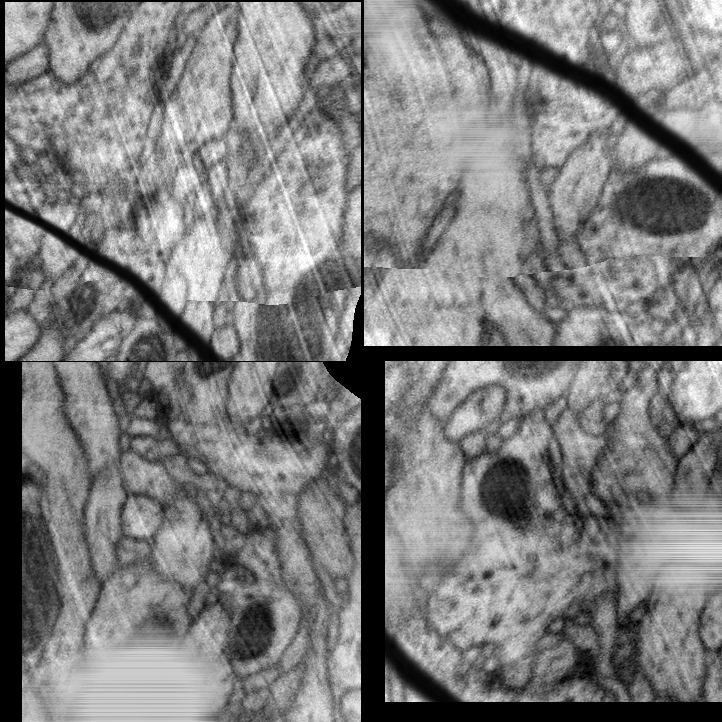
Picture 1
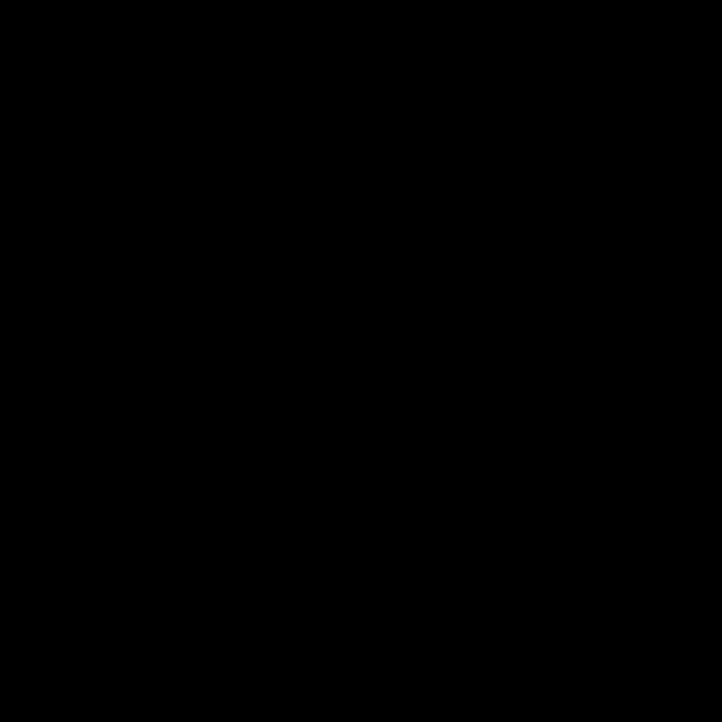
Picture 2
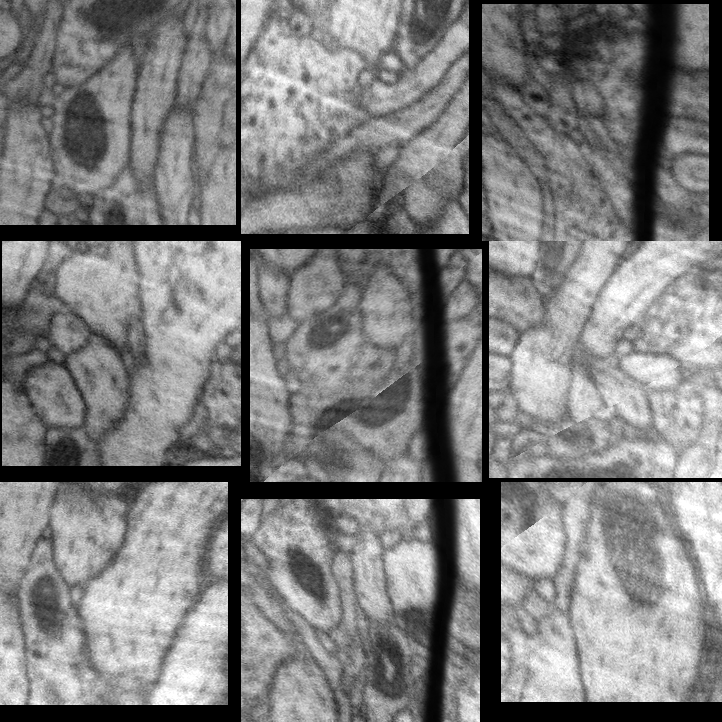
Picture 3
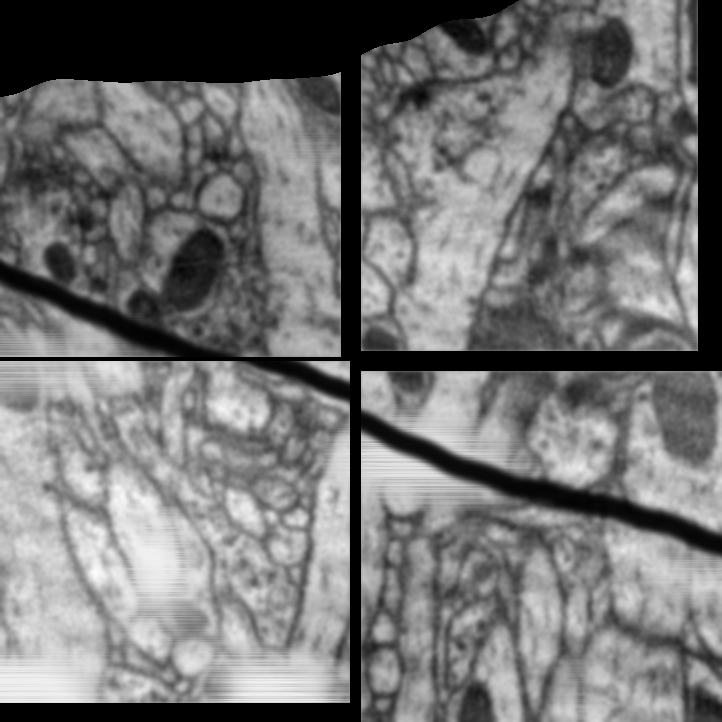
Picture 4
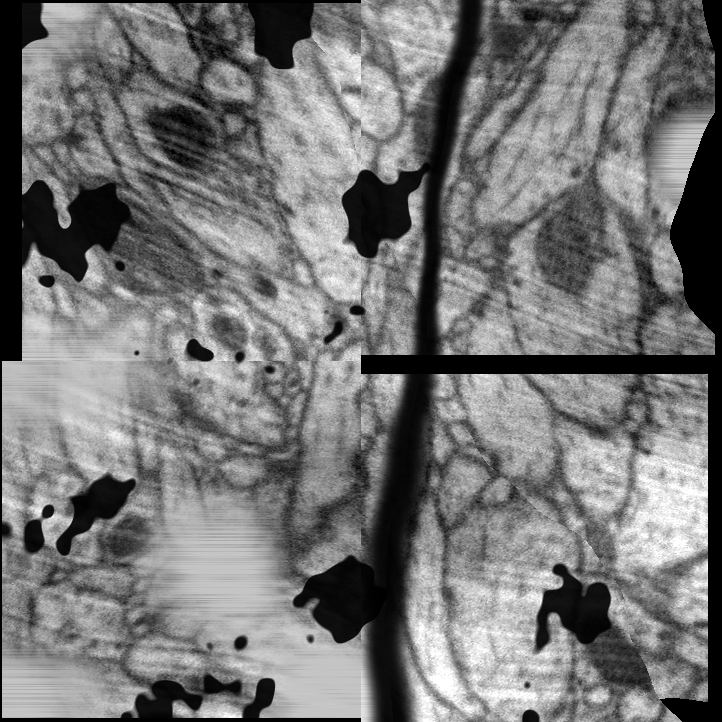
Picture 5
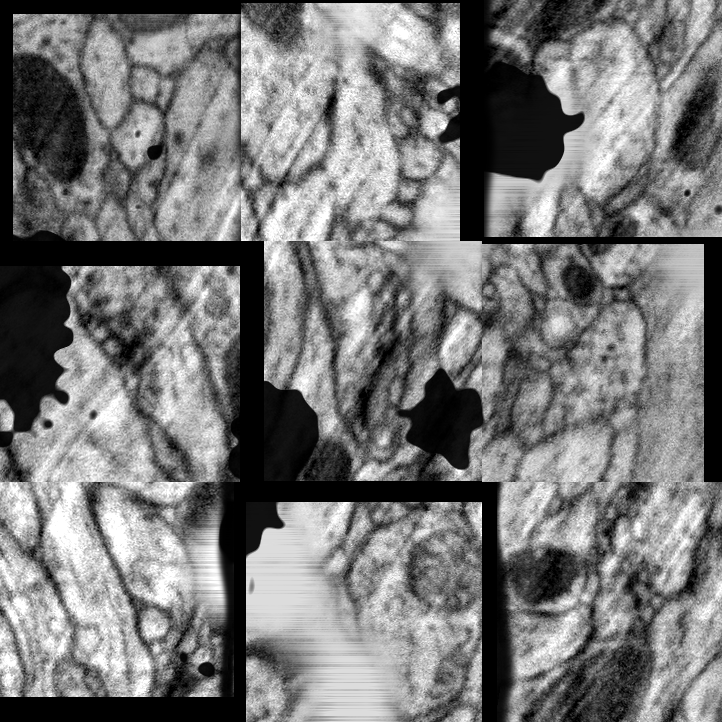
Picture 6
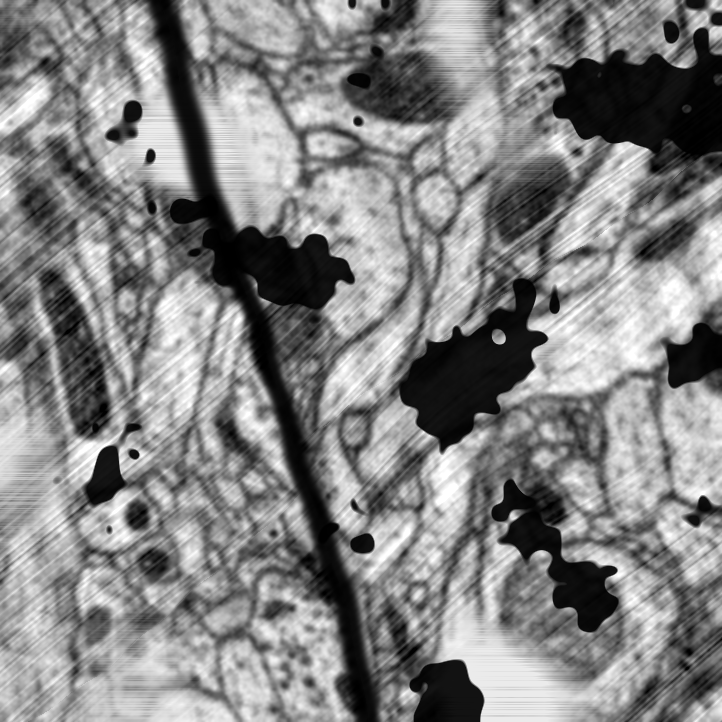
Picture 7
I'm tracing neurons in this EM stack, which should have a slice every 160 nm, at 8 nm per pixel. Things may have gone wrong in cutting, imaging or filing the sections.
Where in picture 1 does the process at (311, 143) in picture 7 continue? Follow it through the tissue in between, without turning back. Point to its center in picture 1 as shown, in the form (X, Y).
(139, 516)

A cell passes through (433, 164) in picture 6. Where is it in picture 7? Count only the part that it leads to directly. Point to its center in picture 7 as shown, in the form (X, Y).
(577, 478)

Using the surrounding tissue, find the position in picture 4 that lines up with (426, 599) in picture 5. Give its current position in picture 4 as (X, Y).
(559, 684)

